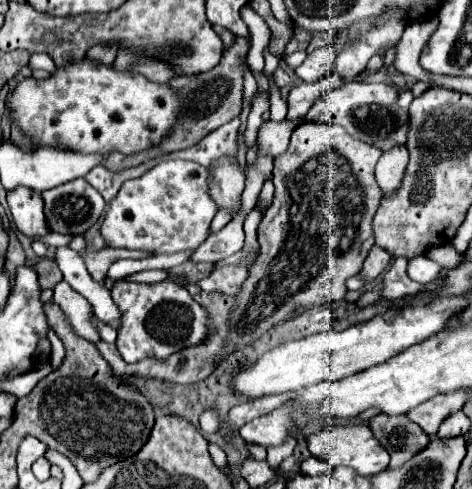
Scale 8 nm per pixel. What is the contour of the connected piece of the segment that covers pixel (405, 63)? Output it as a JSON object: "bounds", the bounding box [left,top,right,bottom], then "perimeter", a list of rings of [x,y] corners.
{"bounds":[394,18,438,80],"perimeter":[[[438,18],[415,22],[406,28],[396,45],[396,60],[394,66],[404,76],[412,76],[414,80],[428,80],[428,74],[420,68],[419,57],[422,46],[428,42],[432,32],[438,26]]]}

